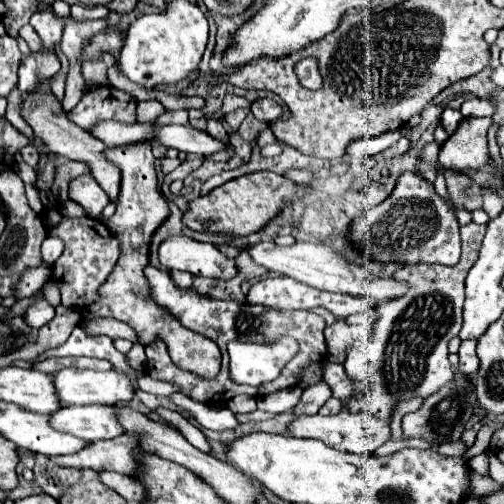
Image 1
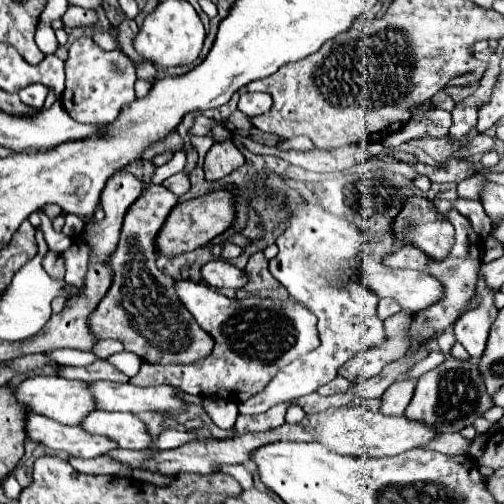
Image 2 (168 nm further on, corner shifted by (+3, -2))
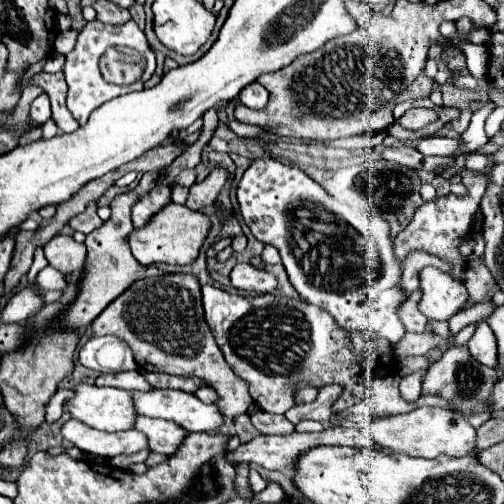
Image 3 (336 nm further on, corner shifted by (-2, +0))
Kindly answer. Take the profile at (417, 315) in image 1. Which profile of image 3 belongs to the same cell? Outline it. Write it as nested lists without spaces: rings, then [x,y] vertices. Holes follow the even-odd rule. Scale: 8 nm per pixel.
[[[465,170],[463,172],[463,184],[467,186],[467,196],[455,196],[455,194],[447,194],[443,198],[435,198],[431,200],[429,204],[423,204],[411,224],[393,238],[393,246],[395,246],[395,258],[399,262],[405,262],[405,256],[409,256],[411,252],[415,250],[423,250],[427,254],[433,254],[445,262],[449,262],[453,268],[451,268],[451,276],[453,278],[459,278],[463,280],[463,274],[465,274],[465,268],[467,268],[467,262],[465,258],[461,256],[459,252],[459,246],[463,244],[465,236],[471,234],[471,226],[473,226],[473,216],[479,208],[479,202],[485,194],[485,182],[483,182],[483,176],[475,170]]]

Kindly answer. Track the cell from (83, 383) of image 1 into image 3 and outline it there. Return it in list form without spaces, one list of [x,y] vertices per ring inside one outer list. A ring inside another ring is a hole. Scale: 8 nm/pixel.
[[[153,388],[151,392],[129,394],[139,414],[171,420],[187,432],[211,432],[223,424],[223,414],[217,406],[203,404],[195,394],[183,390]]]

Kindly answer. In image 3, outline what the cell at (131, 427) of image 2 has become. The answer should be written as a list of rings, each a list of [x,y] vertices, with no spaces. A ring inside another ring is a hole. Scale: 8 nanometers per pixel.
[[[135,416],[133,428],[147,436],[149,448],[153,452],[161,452],[161,454],[167,454],[167,456],[177,452],[179,444],[183,442],[183,438],[187,434],[175,422],[159,420],[159,418],[147,418],[147,416]]]

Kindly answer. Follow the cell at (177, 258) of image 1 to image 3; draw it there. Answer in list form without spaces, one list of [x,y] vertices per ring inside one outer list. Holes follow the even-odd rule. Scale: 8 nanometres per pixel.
[[[237,264],[231,274],[231,284],[239,290],[247,290],[247,292],[257,292],[257,294],[265,294],[265,292],[273,292],[277,288],[277,280],[273,274],[255,268],[251,264]]]

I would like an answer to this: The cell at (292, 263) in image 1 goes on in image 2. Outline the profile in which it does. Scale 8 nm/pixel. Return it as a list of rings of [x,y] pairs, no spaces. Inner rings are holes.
[[[368,260],[360,266],[364,282],[380,296],[394,298],[404,310],[418,312],[436,304],[444,296],[442,282],[418,270],[386,268],[382,262]]]

